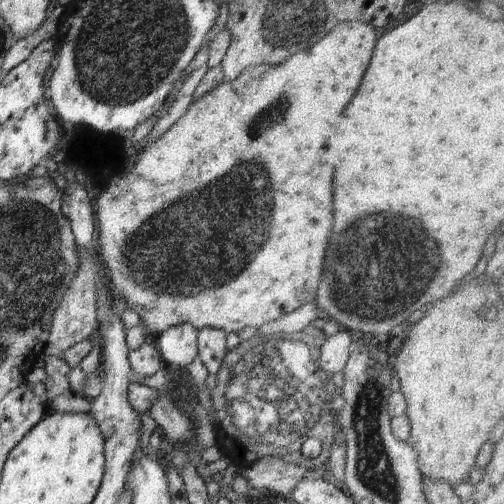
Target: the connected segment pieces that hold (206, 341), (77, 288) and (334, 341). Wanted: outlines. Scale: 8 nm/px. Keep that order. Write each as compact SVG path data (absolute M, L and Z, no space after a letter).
M210 327L198 331L198 357L210 374L218 374L224 355L227 353L227 334Z
M80 250L78 252L79 267L70 281L68 290L64 292L64 296L60 299L60 304L53 312L49 337L46 346L43 348L45 355L56 355L61 358L61 354L66 349L77 342L88 339L94 329L99 326L99 320L97 319L97 283L101 278L99 264L90 253Z
M339 330L321 346L319 364L329 375L344 370L354 344L355 336L348 330Z

